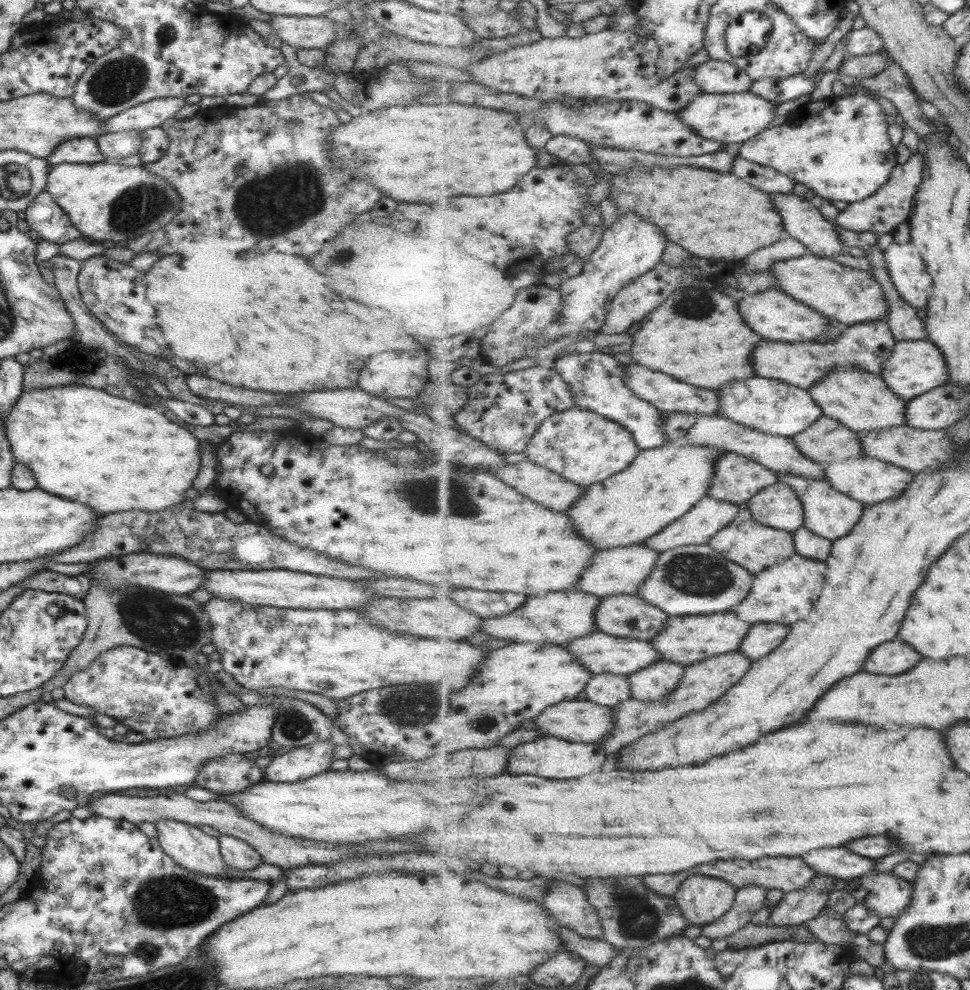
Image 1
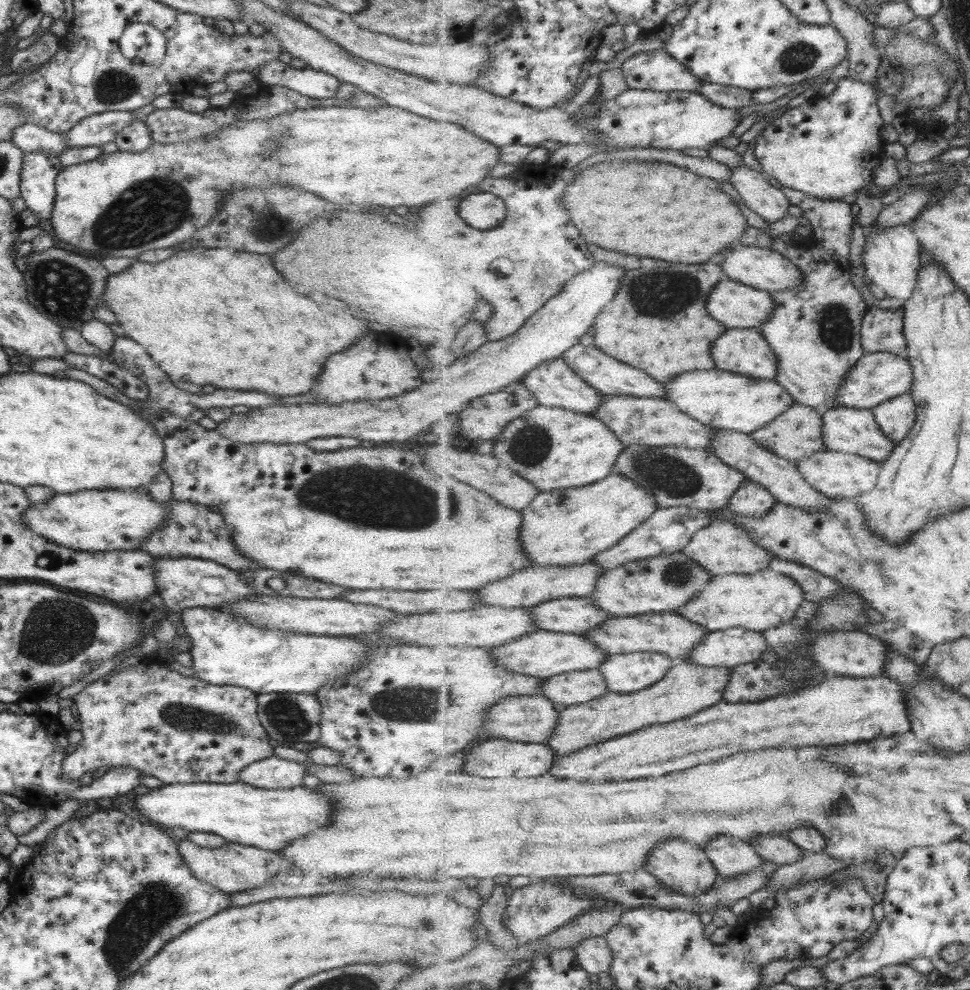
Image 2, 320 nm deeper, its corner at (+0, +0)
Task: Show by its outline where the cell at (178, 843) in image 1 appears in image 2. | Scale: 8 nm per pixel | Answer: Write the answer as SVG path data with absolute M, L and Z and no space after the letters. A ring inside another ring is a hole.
M182 839L176 840L176 844L183 862L191 869L197 880L229 895L263 886L285 868L285 864L275 852L243 846L231 841L223 843L219 848L201 848Z

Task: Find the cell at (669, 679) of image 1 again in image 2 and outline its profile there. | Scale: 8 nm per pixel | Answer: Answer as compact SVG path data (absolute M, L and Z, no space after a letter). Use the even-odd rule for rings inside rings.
M632 652L609 655L599 669L608 681L609 691L632 693L659 683L675 663L660 652Z

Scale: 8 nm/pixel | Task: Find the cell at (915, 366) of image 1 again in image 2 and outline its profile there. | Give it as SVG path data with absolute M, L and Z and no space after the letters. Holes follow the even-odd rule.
M873 352L866 354L851 368L838 388L836 402L841 407L872 409L896 396L910 392L914 381L913 367L905 355L892 352Z

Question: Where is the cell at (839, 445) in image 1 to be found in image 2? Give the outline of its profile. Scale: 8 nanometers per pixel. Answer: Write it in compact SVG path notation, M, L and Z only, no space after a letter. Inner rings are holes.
M793 403L783 414L780 414L771 423L750 435L757 441L758 445L785 457L787 460L799 462L801 459L809 458L816 452L827 451L824 444L824 417L816 408L805 406L801 403Z

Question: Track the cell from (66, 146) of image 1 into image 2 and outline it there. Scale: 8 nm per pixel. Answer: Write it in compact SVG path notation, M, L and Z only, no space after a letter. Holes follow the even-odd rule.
M27 122L13 128L10 141L24 154L47 152L61 156L61 152L67 150L62 133L49 132L46 128Z

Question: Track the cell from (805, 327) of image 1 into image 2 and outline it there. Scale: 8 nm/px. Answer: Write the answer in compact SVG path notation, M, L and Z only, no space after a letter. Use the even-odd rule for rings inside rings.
M723 278L709 296L708 311L728 328L759 328L775 310L773 293Z

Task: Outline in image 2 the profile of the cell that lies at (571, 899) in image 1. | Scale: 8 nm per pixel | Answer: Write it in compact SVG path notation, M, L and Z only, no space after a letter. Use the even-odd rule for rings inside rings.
M605 936L588 938L574 948L581 966L591 974L608 972L613 962L612 948Z

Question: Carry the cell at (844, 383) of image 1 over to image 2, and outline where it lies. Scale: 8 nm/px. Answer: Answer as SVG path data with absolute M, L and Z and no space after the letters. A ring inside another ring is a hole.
M782 186L782 191L789 197L790 204L802 209L803 216L810 221L813 240L809 240L809 246L799 248L786 244L779 237L771 238L773 250L800 266L804 281L796 287L773 293L776 305L774 313L757 329L769 341L778 358L778 373L774 380L784 385L797 403L824 413L840 406L836 402L840 384L857 361L867 354L861 342L861 331L864 316L870 307L865 304L861 292L851 281L851 262L849 262L849 242L853 234L851 224L857 222L857 216L851 215L851 201L848 199L822 199L786 186Z

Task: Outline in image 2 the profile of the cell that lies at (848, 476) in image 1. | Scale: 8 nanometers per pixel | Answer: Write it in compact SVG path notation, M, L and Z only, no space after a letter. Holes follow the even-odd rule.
M835 450L816 452L809 458L801 459L797 465L805 480L809 481L813 488L822 492L823 495L831 497L831 499L843 497L858 500L864 492L872 491L880 479L880 461L849 452L837 452Z

